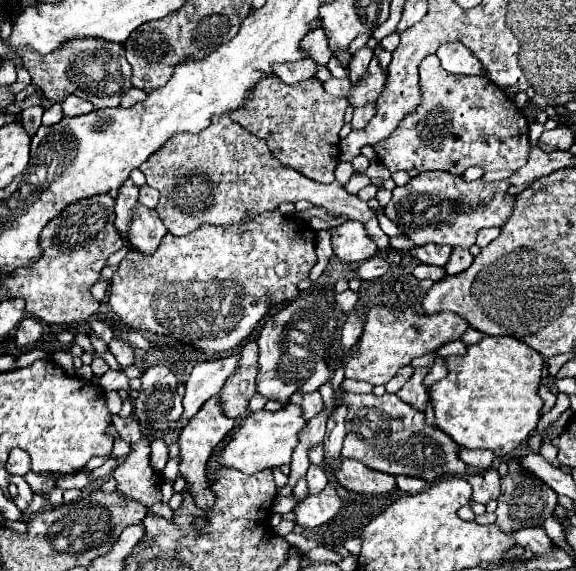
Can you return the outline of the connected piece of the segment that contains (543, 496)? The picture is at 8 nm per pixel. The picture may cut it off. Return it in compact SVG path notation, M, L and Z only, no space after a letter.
M515 459L509 461L509 473L507 477L501 479L501 495L497 499L497 521L495 525L503 531L503 533L515 533L517 529L525 529L525 527L533 527L533 525L543 525L543 521L547 517L553 515L557 503L557 493L553 489L549 489L545 483L541 483L539 479L533 479L529 473L525 473Z

